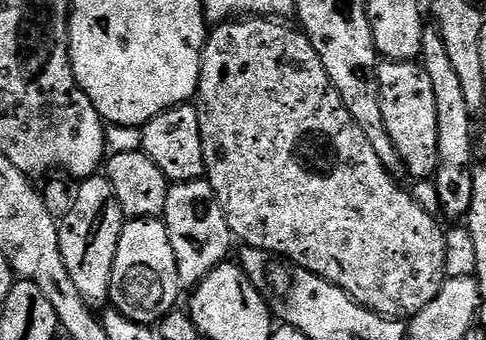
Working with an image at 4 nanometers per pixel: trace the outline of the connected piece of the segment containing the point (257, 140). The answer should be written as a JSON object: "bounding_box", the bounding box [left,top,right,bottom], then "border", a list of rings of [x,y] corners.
{"bounding_box":[194,16,446,320],"border":[[[248,16],[243,20],[224,20],[220,26],[209,33],[204,45],[202,68],[200,69],[200,86],[196,90],[194,105],[200,114],[202,124],[202,152],[206,160],[204,169],[206,181],[212,185],[218,196],[218,204],[222,204],[222,212],[226,212],[226,220],[232,229],[233,239],[244,246],[253,246],[269,256],[281,254],[293,262],[293,267],[308,270],[330,284],[345,290],[359,306],[373,310],[375,314],[383,314],[393,320],[411,320],[430,300],[438,296],[444,287],[446,275],[446,233],[445,227],[436,223],[436,218],[420,202],[415,202],[401,183],[392,178],[382,168],[382,160],[370,148],[370,140],[362,136],[362,128],[354,124],[354,116],[346,112],[346,104],[342,104],[342,96],[330,84],[330,76],[326,76],[326,68],[322,68],[322,60],[318,60],[318,52],[314,52],[314,44],[305,36],[303,30],[292,26],[288,20],[276,16]]]}

